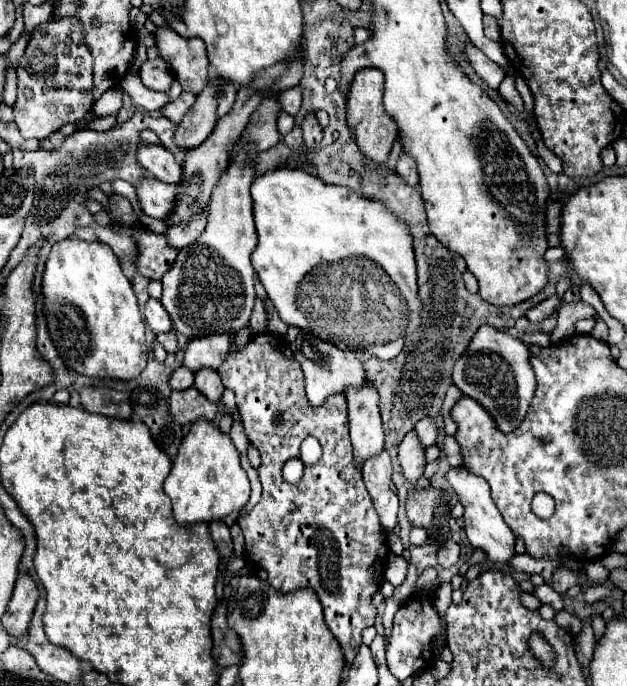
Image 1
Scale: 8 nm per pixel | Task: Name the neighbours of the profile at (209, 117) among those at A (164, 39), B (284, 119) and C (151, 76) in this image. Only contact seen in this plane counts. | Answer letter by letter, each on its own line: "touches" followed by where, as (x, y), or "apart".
A: touches (203, 86)
B: apart
C: apart

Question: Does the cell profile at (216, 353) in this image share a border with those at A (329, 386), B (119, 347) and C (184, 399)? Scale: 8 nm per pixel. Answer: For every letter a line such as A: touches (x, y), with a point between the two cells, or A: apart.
A: apart
B: apart
C: apart

